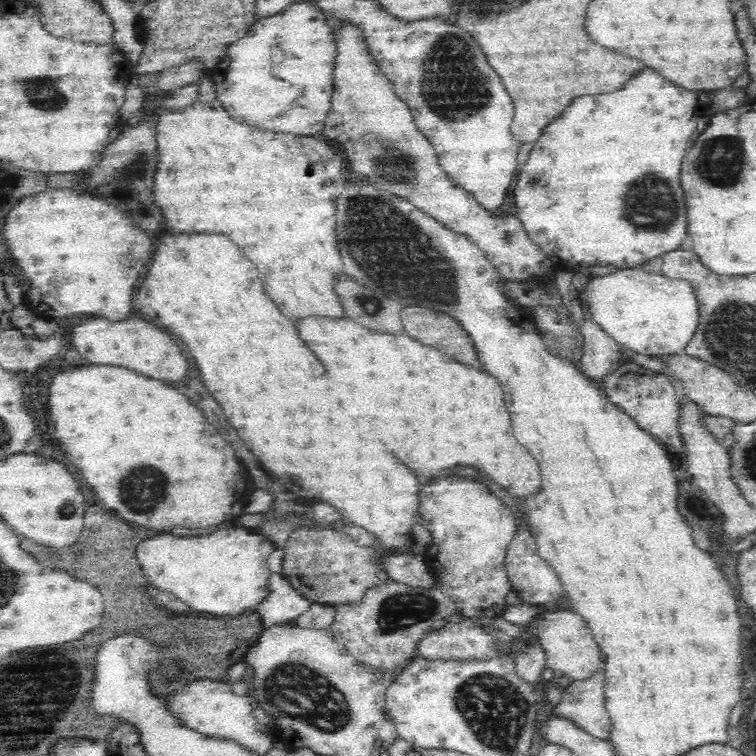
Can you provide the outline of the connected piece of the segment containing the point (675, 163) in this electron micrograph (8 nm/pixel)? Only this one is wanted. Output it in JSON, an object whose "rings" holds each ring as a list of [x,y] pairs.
{"rings":[[[644,68],[640,74],[630,78],[620,90],[608,92],[608,94],[598,94],[598,96],[578,96],[572,100],[572,104],[562,112],[562,116],[544,128],[544,136],[536,142],[530,160],[524,164],[520,170],[518,182],[513,193],[516,202],[515,210],[518,210],[516,216],[522,220],[527,235],[534,244],[546,255],[546,262],[556,262],[578,264],[618,264],[618,266],[641,266],[646,260],[652,260],[656,256],[662,256],[664,253],[676,250],[682,245],[686,238],[686,220],[684,220],[684,196],[680,188],[680,162],[684,158],[686,146],[690,136],[696,129],[696,119],[702,108],[703,101],[700,96],[705,96],[703,92],[692,92],[686,88],[680,88],[672,84],[670,80],[664,80],[660,74],[656,74],[650,68]]]}

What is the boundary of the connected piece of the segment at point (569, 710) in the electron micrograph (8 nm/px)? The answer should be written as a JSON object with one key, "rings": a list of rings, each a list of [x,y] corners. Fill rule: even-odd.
{"rings":[[[598,670],[592,678],[574,681],[563,688],[560,703],[553,714],[561,716],[589,735],[607,740],[611,729],[604,704],[605,676]]]}

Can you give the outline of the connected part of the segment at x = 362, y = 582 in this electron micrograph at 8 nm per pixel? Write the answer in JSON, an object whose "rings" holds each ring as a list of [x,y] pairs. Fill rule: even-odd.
{"rings":[[[332,526],[326,530],[303,527],[297,529],[289,536],[284,551],[284,566],[282,574],[288,578],[288,581],[306,600],[312,603],[334,606],[340,604],[351,604],[362,600],[364,594],[368,593],[370,588],[376,588],[384,582],[391,580],[387,569],[381,564],[378,554],[374,547],[359,545],[350,539],[346,534]]]}

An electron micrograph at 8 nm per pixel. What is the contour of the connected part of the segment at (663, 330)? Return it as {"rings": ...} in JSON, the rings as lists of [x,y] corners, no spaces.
{"rings":[[[641,267],[617,268],[612,274],[590,277],[577,297],[581,305],[585,304],[589,318],[613,342],[644,356],[681,354],[699,320],[694,290],[687,280],[646,272]]]}

